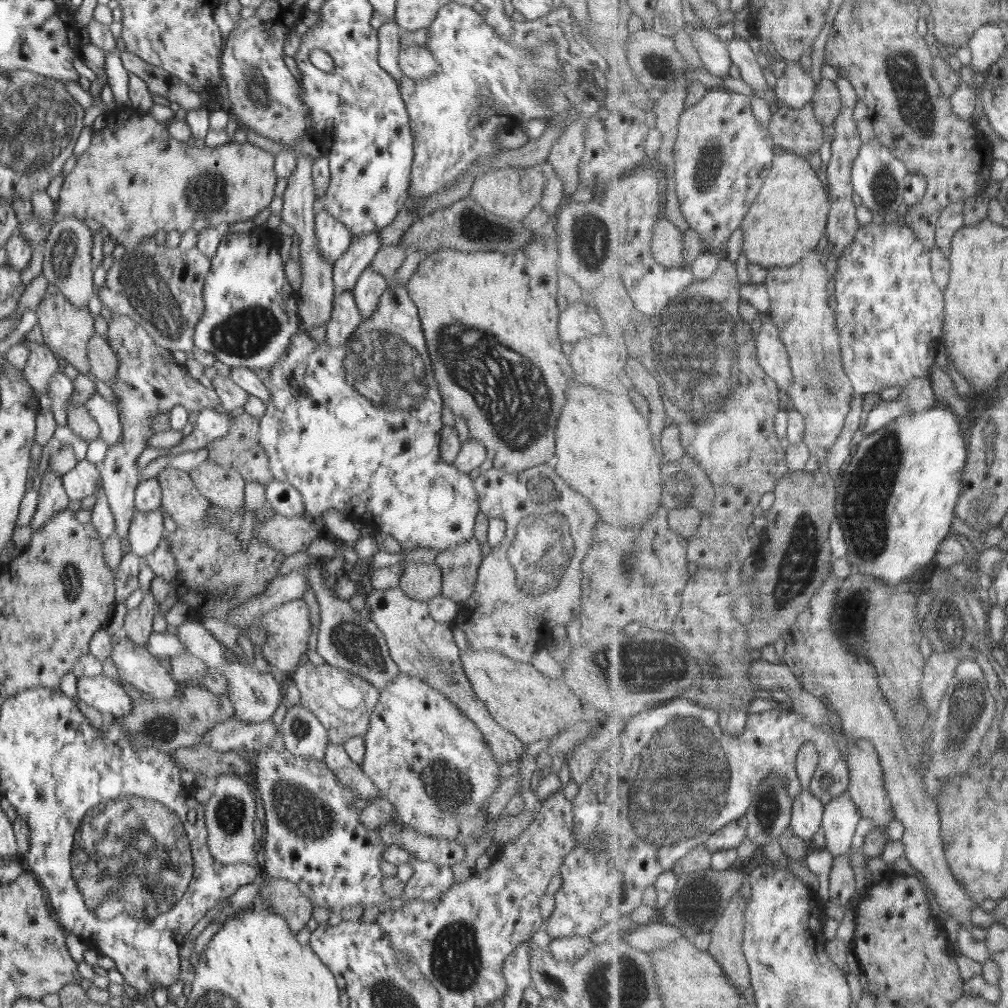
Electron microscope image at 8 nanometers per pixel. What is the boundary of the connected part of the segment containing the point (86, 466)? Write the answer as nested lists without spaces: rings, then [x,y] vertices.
[[[85,459],[77,462],[72,470],[62,475],[62,483],[69,500],[82,501],[89,496],[94,496],[97,500],[100,478],[97,465]]]

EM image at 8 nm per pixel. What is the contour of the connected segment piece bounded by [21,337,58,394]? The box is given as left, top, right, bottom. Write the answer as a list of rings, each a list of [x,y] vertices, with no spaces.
[[[25,337],[21,343],[26,343],[31,350],[27,363],[22,369],[23,376],[37,394],[47,394],[49,380],[58,368],[56,357],[48,347],[32,343]]]

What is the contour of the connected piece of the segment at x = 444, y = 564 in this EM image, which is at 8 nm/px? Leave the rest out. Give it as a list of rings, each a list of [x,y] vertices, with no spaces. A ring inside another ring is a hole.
[[[474,538],[438,553],[435,562],[442,571],[441,594],[458,604],[468,601],[482,559],[481,544]]]

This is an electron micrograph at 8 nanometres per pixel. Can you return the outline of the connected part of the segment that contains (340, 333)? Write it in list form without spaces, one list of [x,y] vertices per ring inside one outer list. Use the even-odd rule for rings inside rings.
[[[352,291],[338,292],[333,300],[330,320],[327,322],[326,346],[339,347],[351,338],[352,332],[363,322]]]

